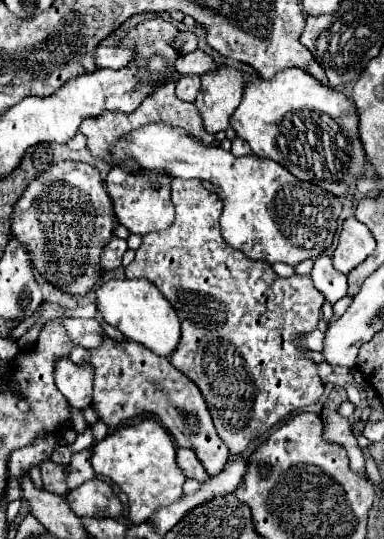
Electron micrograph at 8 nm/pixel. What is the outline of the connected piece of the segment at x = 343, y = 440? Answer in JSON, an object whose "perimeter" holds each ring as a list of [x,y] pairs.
{"perimeter":[[[325,407],[321,411],[321,419],[323,419],[323,437],[327,442],[337,443],[341,447],[345,447],[347,455],[349,455],[349,461],[351,461],[351,467],[355,473],[363,475],[363,465],[365,465],[365,459],[363,459],[363,453],[357,445],[357,439],[355,435],[351,433],[351,425],[345,417],[341,417],[337,411]]]}

